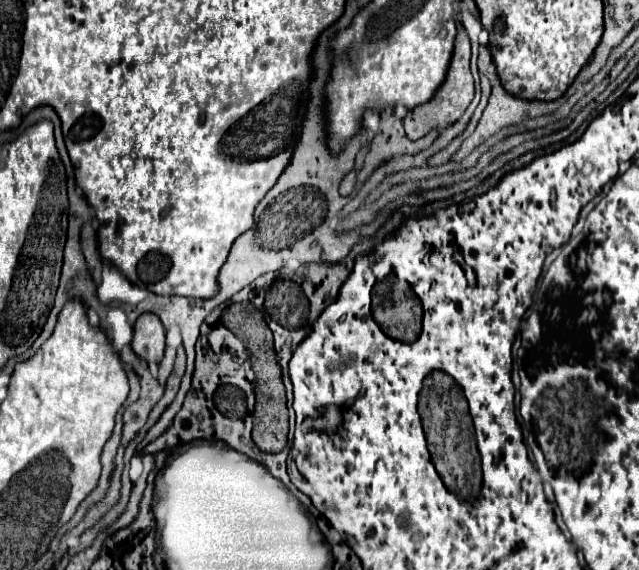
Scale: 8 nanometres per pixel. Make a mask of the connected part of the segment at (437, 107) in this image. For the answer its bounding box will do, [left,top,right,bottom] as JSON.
[404,23,474,139]

